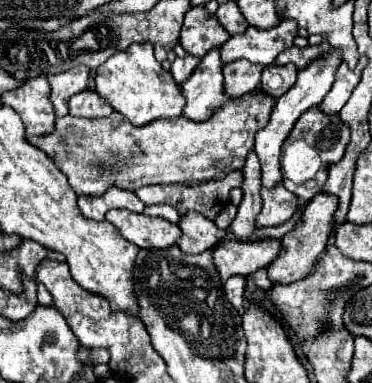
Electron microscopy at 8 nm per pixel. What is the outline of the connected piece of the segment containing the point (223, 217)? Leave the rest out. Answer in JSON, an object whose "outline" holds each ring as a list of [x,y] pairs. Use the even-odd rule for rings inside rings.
{"outline":[[[228,204],[228,206],[224,206],[224,210],[216,216],[214,222],[216,222],[218,228],[228,228],[228,226],[232,224],[234,216],[236,216],[236,206],[234,206],[234,204]]]}

